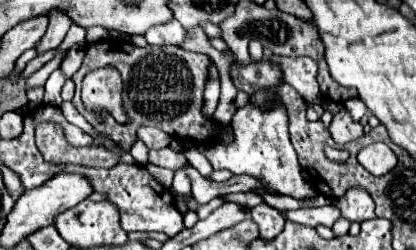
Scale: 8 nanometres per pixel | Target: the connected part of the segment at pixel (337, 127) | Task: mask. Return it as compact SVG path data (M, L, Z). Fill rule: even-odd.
M342 108L338 114L334 114L334 120L330 124L330 132L332 132L334 142L340 146L344 146L344 144L348 144L364 134L362 124L352 120L352 116L348 114L346 108Z

